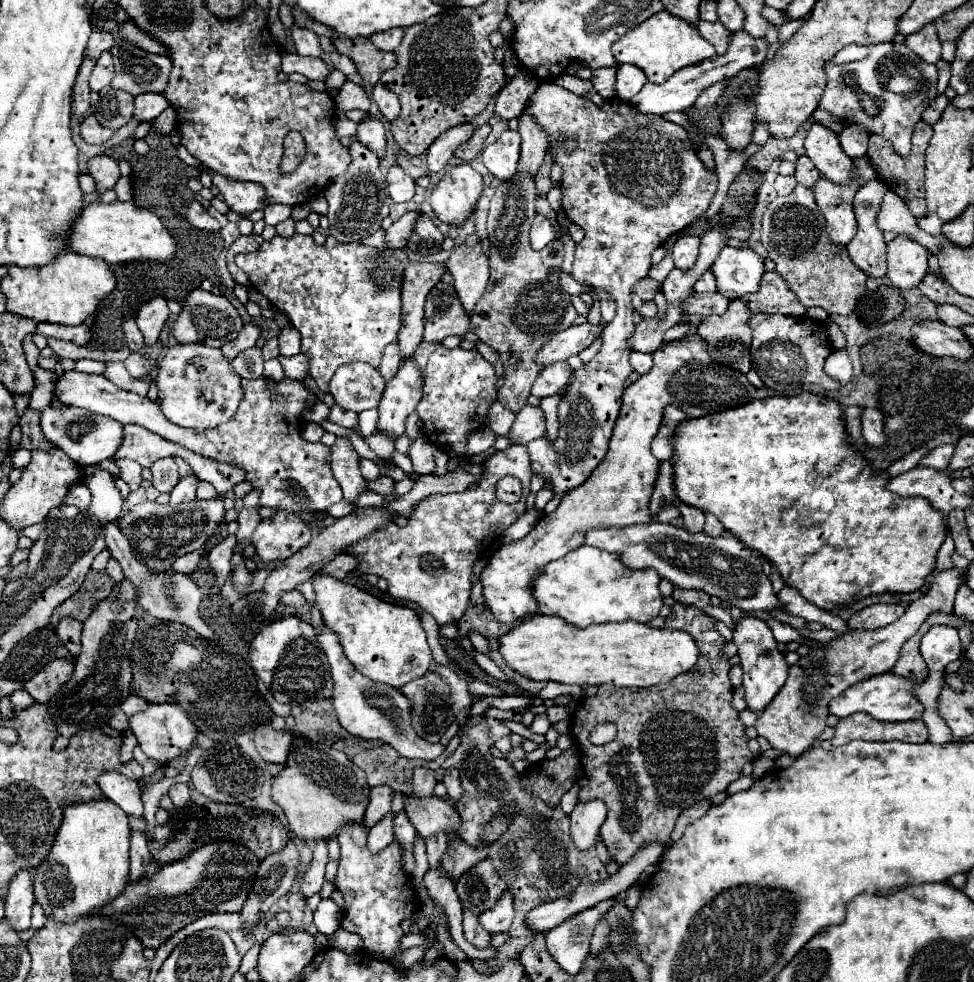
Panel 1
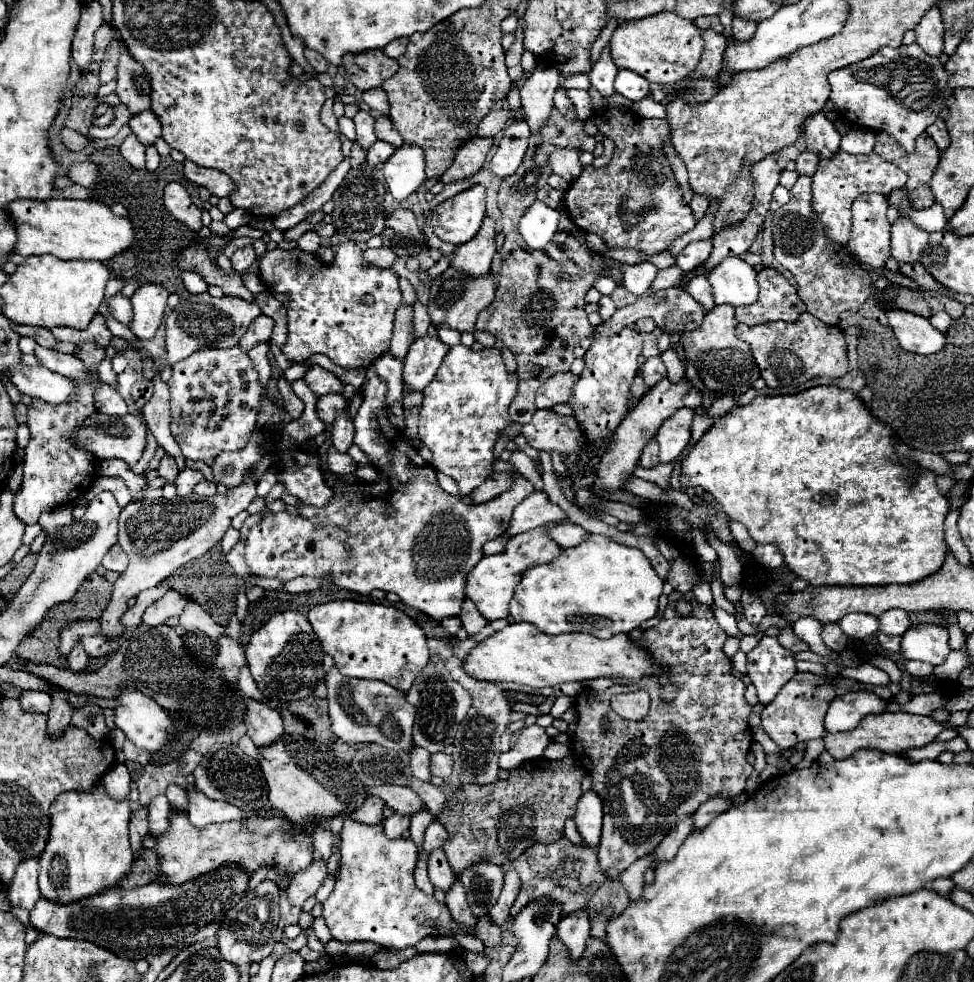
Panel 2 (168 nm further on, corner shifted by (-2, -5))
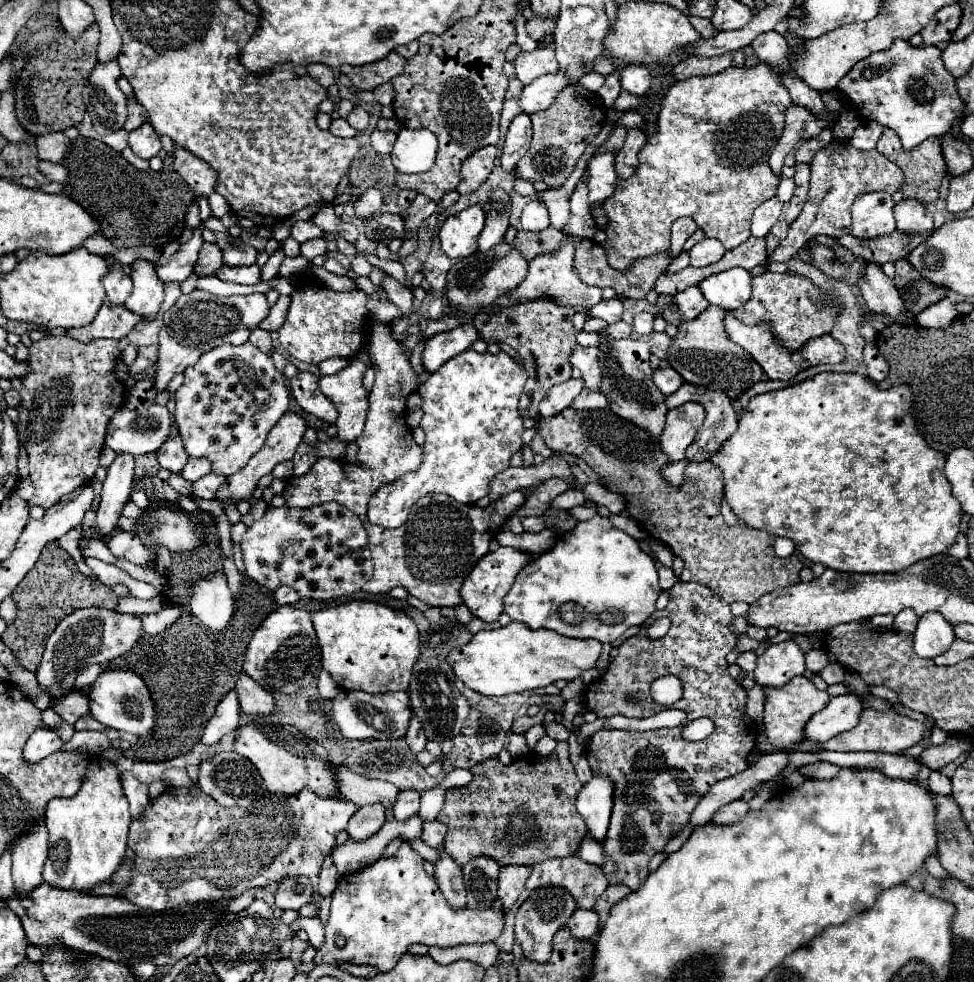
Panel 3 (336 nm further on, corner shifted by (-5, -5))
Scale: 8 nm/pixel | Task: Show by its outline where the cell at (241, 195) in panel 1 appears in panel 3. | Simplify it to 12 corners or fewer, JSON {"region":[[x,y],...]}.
{"region":[[175,145],[173,165],[195,197],[213,193],[217,173]]}

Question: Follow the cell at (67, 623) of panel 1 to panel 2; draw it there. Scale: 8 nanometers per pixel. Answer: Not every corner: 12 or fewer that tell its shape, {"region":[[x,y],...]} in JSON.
{"region":[[74,645],[68,655],[68,669],[78,673],[88,665],[82,645]]}

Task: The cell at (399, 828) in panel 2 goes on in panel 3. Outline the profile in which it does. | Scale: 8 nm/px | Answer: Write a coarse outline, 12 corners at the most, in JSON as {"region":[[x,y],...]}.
{"region":[[403,789],[393,813],[405,821],[419,811],[419,793]]}

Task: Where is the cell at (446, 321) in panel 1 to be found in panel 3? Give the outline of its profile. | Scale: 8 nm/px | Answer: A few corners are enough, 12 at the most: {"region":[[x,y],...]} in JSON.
{"region":[[511,243],[459,259],[445,299],[477,313],[527,277]]}

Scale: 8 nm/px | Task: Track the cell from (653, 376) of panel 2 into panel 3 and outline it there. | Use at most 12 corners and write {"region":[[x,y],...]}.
{"region":[[671,367],[657,369],[655,385],[663,395],[683,385],[681,375]]}

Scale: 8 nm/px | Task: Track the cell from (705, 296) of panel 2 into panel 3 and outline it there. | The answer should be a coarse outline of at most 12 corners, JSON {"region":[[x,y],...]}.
{"region":[[697,285],[673,295],[683,321],[709,307]]}

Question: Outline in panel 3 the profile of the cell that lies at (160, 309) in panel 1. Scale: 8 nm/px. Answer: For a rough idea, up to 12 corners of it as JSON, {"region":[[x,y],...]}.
{"region":[[131,263],[127,309],[153,317],[163,303],[155,263]]}

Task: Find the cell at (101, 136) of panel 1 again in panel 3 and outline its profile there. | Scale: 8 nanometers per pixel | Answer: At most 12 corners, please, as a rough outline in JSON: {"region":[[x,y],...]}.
{"region":[[59,133],[37,137],[37,155],[59,163],[69,139]]}

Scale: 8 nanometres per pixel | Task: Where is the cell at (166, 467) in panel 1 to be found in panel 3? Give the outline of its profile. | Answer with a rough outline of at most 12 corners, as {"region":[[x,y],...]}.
{"region":[[179,435],[157,451],[157,461],[171,473],[181,473],[187,453]]}

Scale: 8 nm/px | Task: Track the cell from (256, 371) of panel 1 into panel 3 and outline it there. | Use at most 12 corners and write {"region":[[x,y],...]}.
{"region":[[255,329],[249,337],[263,353],[271,353],[273,339],[269,331]]}

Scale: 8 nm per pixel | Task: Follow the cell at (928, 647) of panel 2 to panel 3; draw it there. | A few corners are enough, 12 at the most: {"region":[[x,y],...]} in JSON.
{"region":[[931,611],[919,619],[913,649],[943,655],[955,641],[953,627]]}

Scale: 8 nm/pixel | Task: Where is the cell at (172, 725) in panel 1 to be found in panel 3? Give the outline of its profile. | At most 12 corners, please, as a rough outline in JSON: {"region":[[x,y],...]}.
{"region":[[101,671],[89,691],[99,723],[133,735],[155,725],[141,677]]}

